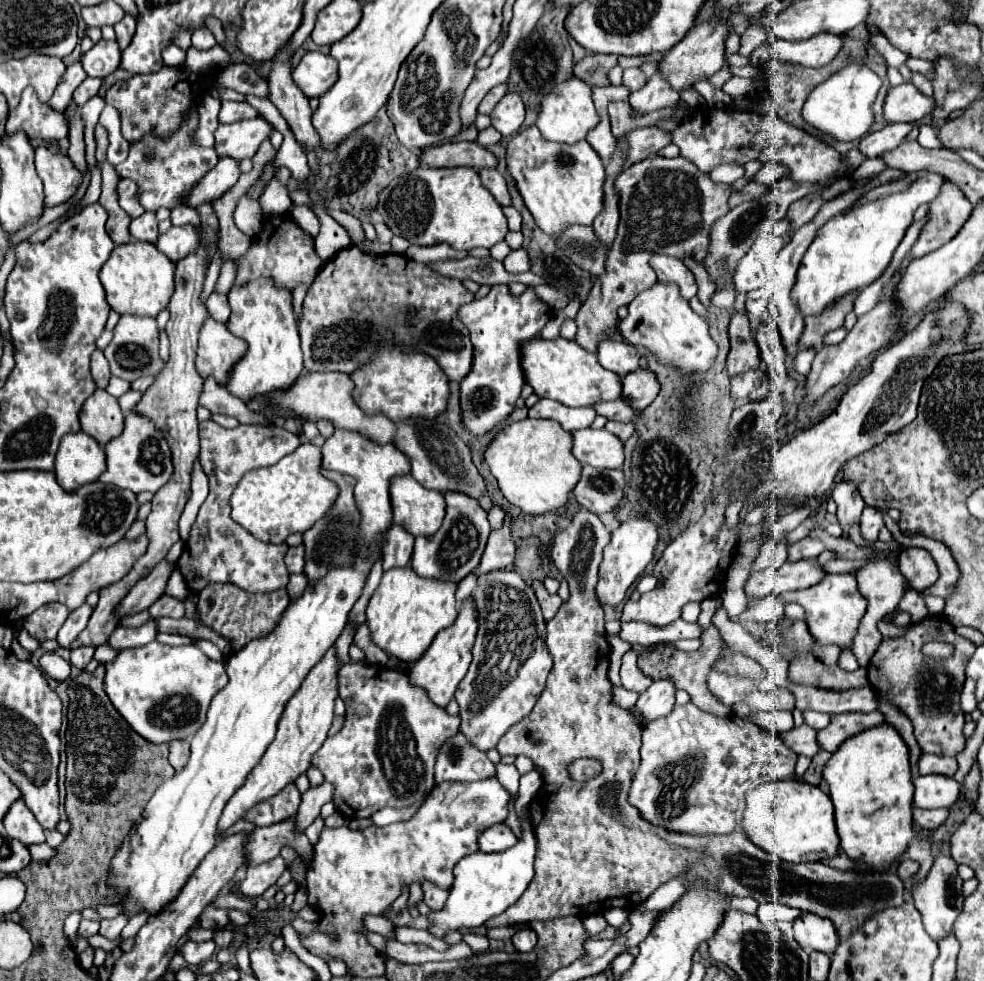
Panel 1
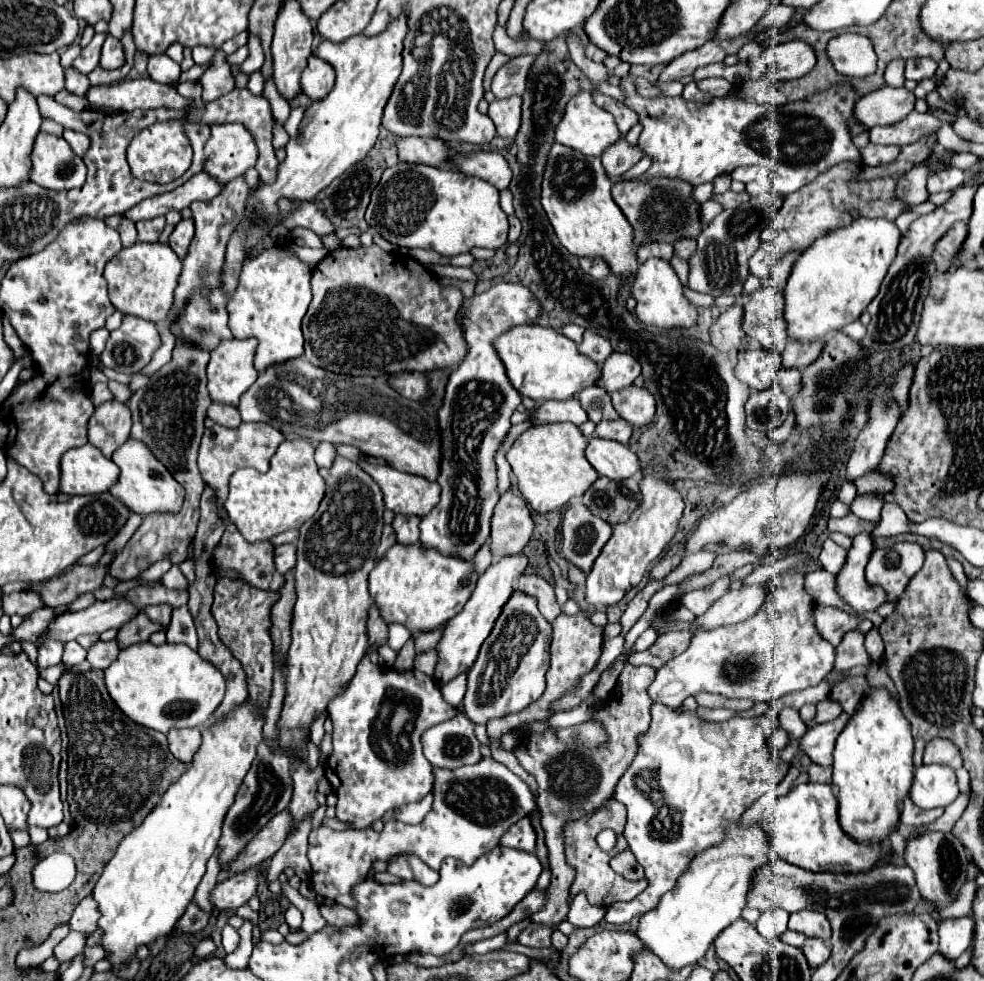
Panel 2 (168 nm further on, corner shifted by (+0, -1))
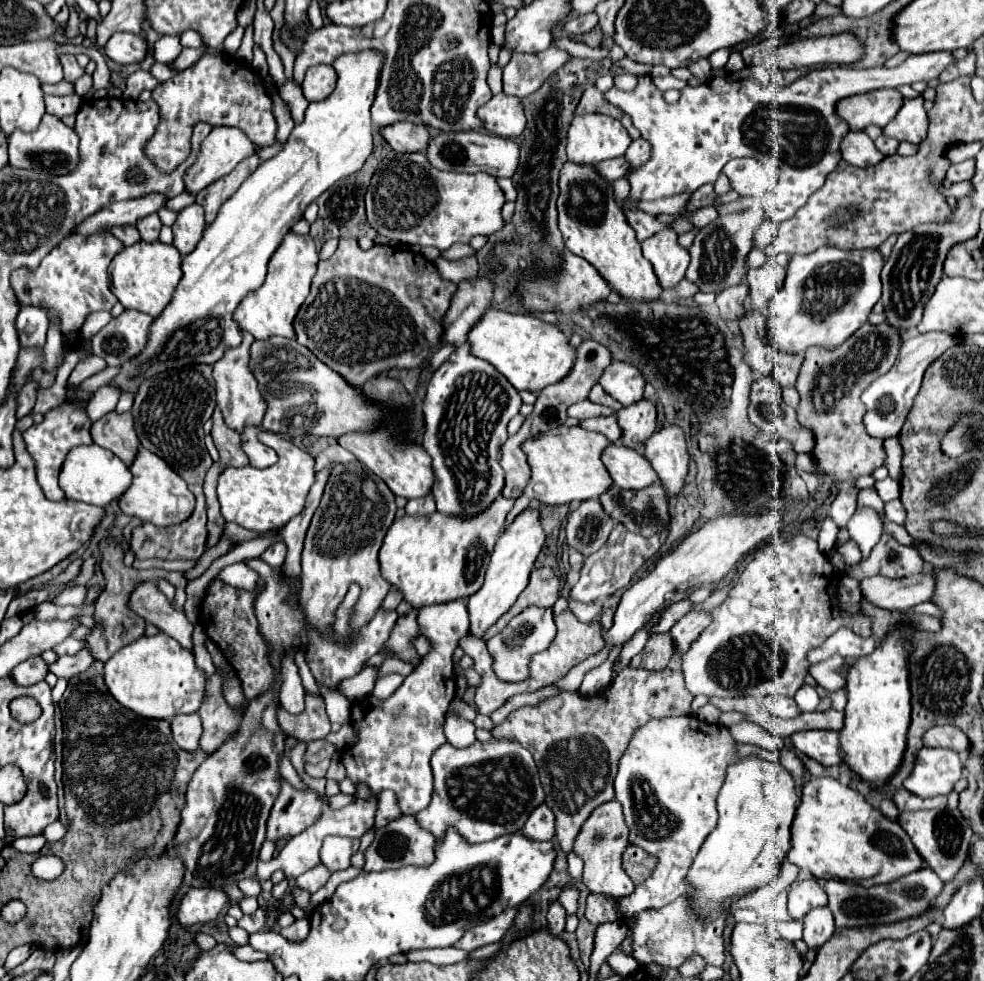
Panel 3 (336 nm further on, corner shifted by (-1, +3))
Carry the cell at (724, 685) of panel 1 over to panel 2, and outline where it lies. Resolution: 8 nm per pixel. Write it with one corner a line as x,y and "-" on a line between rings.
777,575
769,581
771,593
767,595
761,611
757,611
747,621
737,625
727,625
721,629
697,633
691,639
691,645
685,653
671,659
655,675
655,681
649,685
649,697
653,703
663,703
667,707
678,708
682,702
699,691
719,693
733,699
751,699
751,701
773,701
785,693
801,691
823,681
835,663
835,647
819,637
813,627
809,609
813,605
811,597
803,589
803,575

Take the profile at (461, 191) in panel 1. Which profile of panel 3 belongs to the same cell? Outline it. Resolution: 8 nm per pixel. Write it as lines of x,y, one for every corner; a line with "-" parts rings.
404,153
390,155
380,161
372,181
366,189
366,217
372,229
380,235
398,241
402,245
438,247
440,251
452,247
454,243
468,243
474,235
492,235
502,229
504,219
500,209
504,205
504,193
496,179
486,173
446,173
430,165
424,153

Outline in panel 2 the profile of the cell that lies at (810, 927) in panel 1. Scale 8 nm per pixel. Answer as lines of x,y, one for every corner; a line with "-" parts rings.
797,911
789,917
789,929
803,933
805,937
817,937
823,941
831,939
831,925
819,911

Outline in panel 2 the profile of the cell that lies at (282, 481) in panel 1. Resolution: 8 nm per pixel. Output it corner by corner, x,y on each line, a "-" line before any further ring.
305,439
283,441
273,455
271,469
259,473
255,469
239,469
231,475
229,497
225,509
247,541
267,541
283,531
299,529
311,519
325,497
325,481
313,459
315,447

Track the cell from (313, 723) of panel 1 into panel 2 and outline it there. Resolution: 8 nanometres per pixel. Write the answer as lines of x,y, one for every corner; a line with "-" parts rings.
337,455
333,465
327,469
327,467
321,467
319,469
321,477
325,479
327,483
327,491
325,491
325,497
321,501
321,507
317,509
317,513
313,515
313,519
309,519
299,531
299,541
297,541
297,565
295,565
295,591
297,591
297,601
295,601
295,609
293,609
293,623
291,623
291,647
287,651
287,677
285,677
285,699
283,699
283,707
281,707
281,715
279,715
279,721
277,721
277,737
275,739
265,739
265,745
271,749
271,751
285,751
285,755
289,755
289,759
293,761
305,761
307,757
307,743
309,743
309,733
311,733
311,723
321,717
321,715
327,715
327,707
331,703
333,697
341,695
345,691
345,687
349,685
349,679
353,679
355,675
355,667
357,663
363,659
365,651
367,651
367,631
365,631
365,621
367,621
367,611
369,607
373,605
373,599
369,595
369,589
367,589
367,577
369,577
369,571
375,567
375,549
379,545
379,539
381,539
381,529
383,529
383,511
385,511
385,505
383,505
383,495
381,495
381,489
379,485
365,473
361,471
361,467
357,467
357,463

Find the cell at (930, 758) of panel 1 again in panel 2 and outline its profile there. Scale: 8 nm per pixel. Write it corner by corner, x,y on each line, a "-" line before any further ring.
933,739
927,745
923,765
933,765
933,763
947,765
947,767
953,767
953,769
959,769
963,765
959,749
947,739

